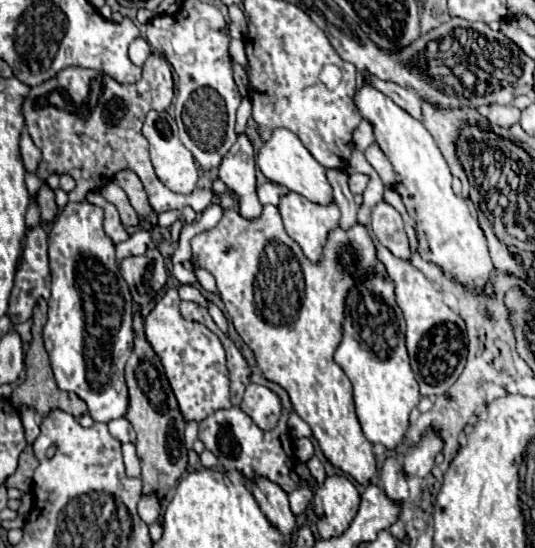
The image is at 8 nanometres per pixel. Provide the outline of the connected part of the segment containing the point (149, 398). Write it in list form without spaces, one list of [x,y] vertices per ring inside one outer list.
[[[140,311],[134,315],[134,349],[126,363],[126,383],[130,391],[130,407],[126,419],[132,423],[138,435],[136,455],[142,463],[140,479],[144,483],[144,495],[154,491],[162,499],[176,485],[188,465],[188,451],[184,447],[186,423],[168,385],[168,379],[164,377],[160,357],[154,353],[152,345],[144,335],[144,319]]]

